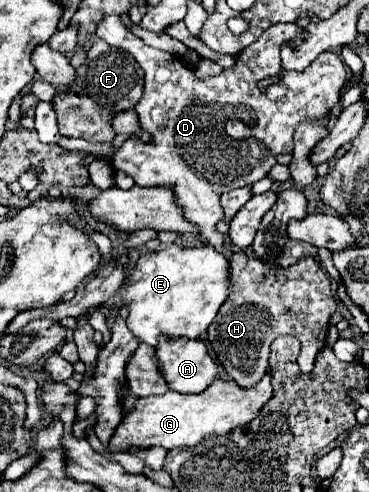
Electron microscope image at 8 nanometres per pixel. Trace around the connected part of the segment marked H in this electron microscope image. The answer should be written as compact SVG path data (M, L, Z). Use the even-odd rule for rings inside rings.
M239 250L231 260L231 276L235 278L231 282L231 294L207 330L213 352L231 380L243 388L255 386L269 370L269 348L273 340L283 334L299 338L299 366L301 370L313 370L317 354L325 348L329 318L337 308L329 274L319 266L319 260L301 258L289 268L271 268Z

